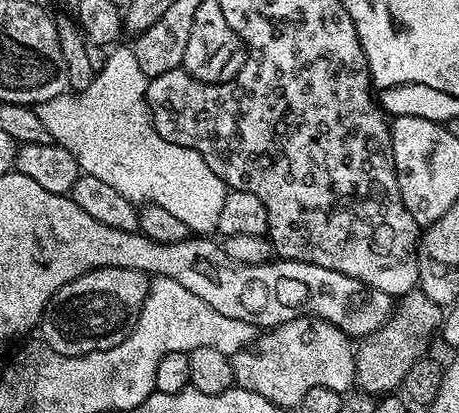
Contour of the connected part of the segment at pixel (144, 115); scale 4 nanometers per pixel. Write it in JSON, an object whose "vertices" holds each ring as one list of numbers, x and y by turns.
{"vertices":[[132,48,115,49,109,52,106,67,92,80,87,91,82,95,65,91,62,95,35,106,38,119,42,119,46,131,50,131,53,142,74,155,83,172,94,175,94,179,102,179,102,183,110,183,126,198,148,197,144,199,170,211,170,215,177,219,182,219,182,223,186,223,193,234,211,234,216,229,218,215,222,215,222,205,228,198,229,190,224,181,218,179,210,167,206,167,198,151,170,143,168,138,160,134,150,120,147,108,142,107,142,95,148,92,149,78,144,76,142,67,138,67,138,59,134,59]]}

